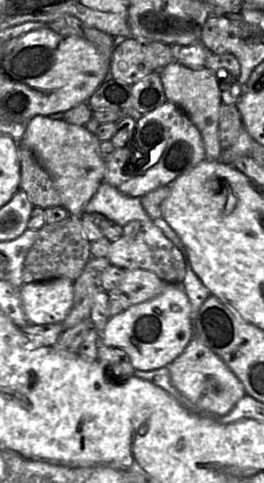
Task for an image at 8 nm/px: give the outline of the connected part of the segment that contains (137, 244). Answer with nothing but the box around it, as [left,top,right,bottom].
[107,220,186,284]

